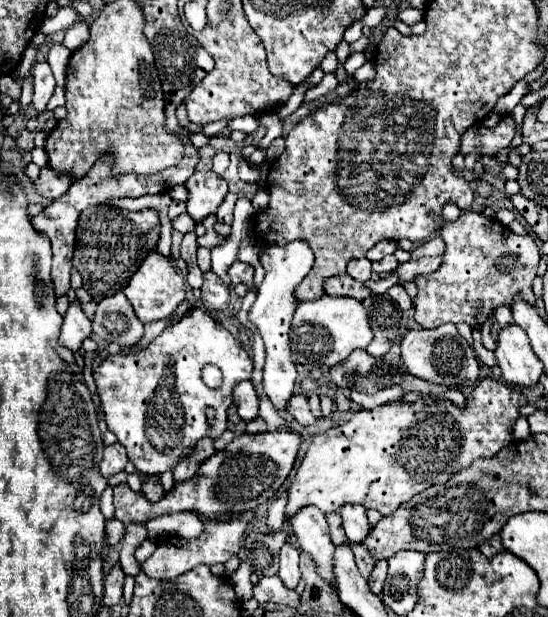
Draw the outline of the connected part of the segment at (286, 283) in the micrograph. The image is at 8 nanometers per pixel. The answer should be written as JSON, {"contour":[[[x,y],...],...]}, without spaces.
{"contour":[[[295,240],[295,242],[289,242],[287,246],[263,248],[259,260],[265,268],[265,280],[261,282],[261,286],[257,290],[257,300],[249,310],[249,322],[255,324],[255,328],[259,330],[261,338],[265,342],[267,358],[265,358],[265,366],[263,366],[263,388],[265,388],[267,398],[275,406],[275,410],[281,414],[287,410],[287,402],[293,396],[295,382],[297,382],[297,370],[291,360],[291,350],[289,350],[289,326],[291,326],[293,312],[297,308],[293,290],[305,278],[305,274],[311,270],[313,252],[303,240]]]}

